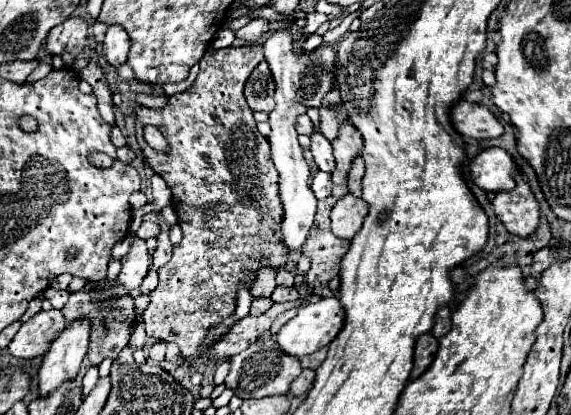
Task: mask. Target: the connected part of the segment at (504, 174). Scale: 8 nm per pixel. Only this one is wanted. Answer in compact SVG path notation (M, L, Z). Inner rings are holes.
M501 147L483 149L469 165L473 181L485 191L511 191L515 187L517 163Z

